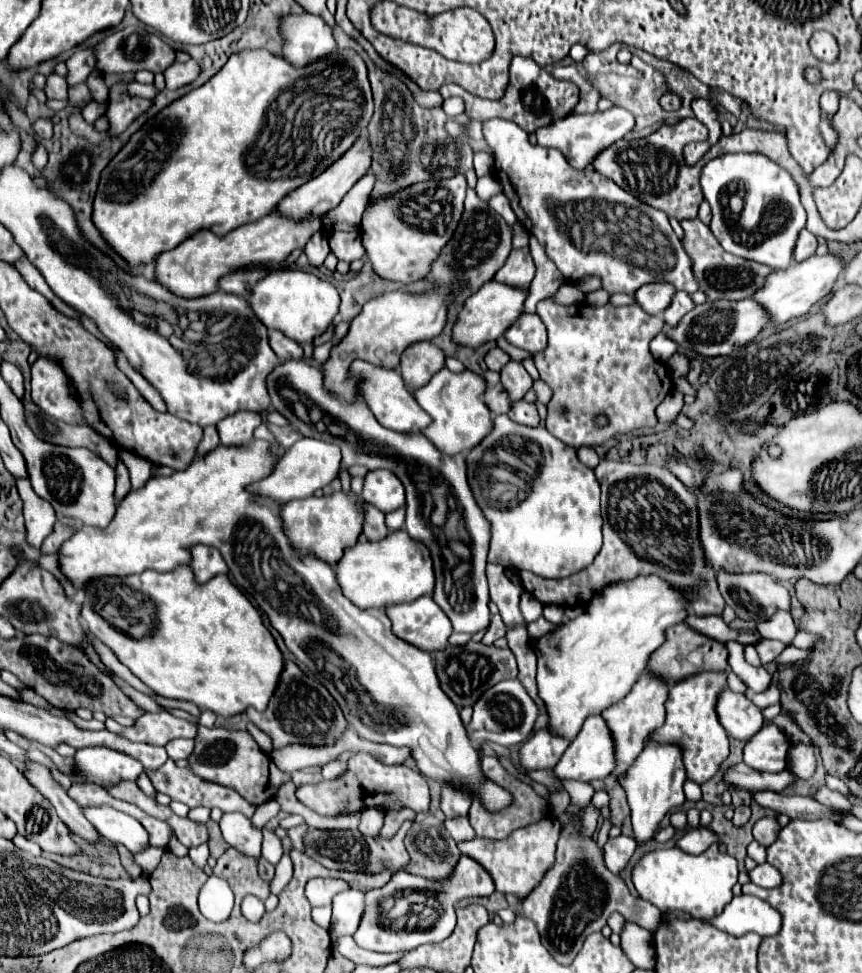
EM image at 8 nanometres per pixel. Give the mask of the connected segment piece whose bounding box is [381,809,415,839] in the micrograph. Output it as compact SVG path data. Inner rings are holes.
M399 809L395 813L391 811L385 811L385 823L383 823L383 829L381 829L381 835L387 839L391 837L393 833L397 833L397 829L401 827L401 823L405 819L415 819L415 813L411 809Z

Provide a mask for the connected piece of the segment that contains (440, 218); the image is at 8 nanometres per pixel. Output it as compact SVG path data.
M455 175L443 181L421 181L391 197L369 199L361 219L361 243L375 273L401 285L425 279L431 271L431 261L439 257L459 225L465 189L465 175Z

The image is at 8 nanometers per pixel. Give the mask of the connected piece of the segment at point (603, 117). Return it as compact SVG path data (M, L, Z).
M611 107L607 111L597 111L593 115L569 115L561 121L537 129L537 145L559 149L571 167L585 169L587 165L591 165L597 153L601 153L611 143L623 139L633 127L635 127L635 117L631 111L623 107Z

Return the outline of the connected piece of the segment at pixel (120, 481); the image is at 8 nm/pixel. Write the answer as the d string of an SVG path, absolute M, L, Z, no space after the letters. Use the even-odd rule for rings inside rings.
M119 461L119 465L117 465L117 491L115 491L115 495L117 495L117 501L121 501L127 493L129 493L129 489L131 489L131 483L129 483L129 471L127 471L127 467Z

